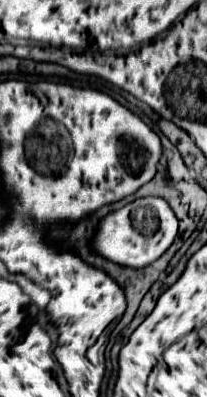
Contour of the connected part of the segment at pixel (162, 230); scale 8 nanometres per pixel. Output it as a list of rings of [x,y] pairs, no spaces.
[[[148,196],[148,198],[138,198],[124,208],[108,214],[98,228],[98,234],[94,238],[96,252],[102,254],[104,258],[132,266],[132,268],[144,268],[158,260],[174,242],[178,234],[178,218],[174,210],[164,202],[164,198]]]

